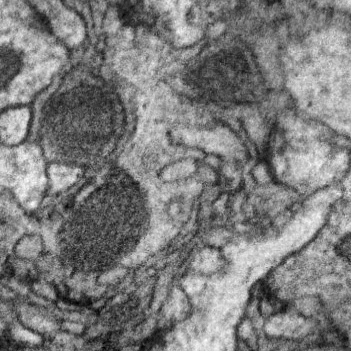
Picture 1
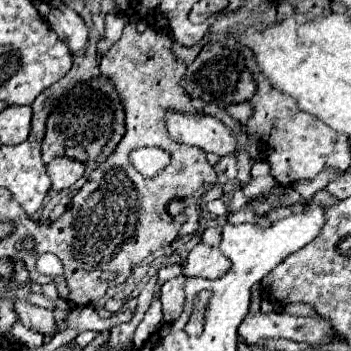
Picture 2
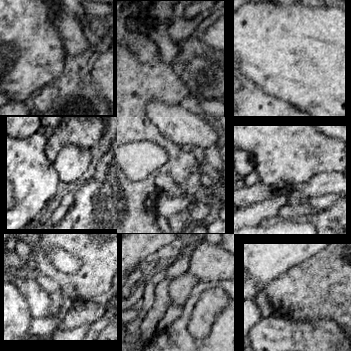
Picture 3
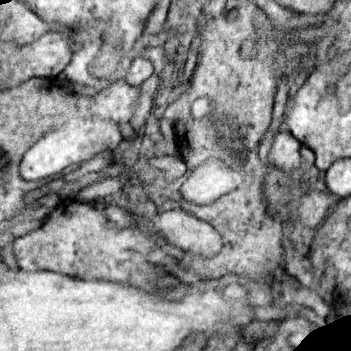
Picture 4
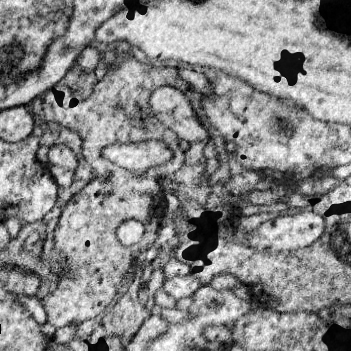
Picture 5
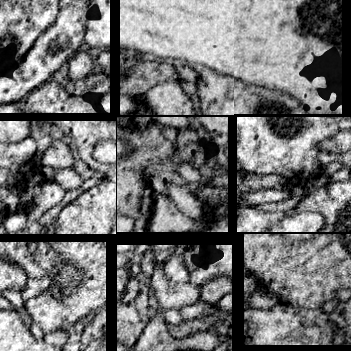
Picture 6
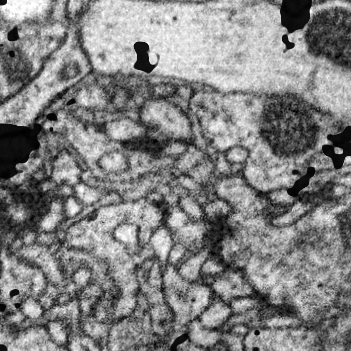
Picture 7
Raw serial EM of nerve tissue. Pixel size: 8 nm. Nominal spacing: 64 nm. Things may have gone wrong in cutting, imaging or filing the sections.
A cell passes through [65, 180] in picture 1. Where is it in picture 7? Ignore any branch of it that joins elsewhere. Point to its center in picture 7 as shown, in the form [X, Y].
[65, 169]

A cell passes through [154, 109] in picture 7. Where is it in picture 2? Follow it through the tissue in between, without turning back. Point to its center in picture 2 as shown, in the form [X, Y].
[209, 134]

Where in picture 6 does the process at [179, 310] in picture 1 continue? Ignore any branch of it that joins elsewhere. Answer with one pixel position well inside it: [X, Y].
[172, 297]

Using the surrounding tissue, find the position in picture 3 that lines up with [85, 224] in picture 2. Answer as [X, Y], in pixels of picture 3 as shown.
[91, 218]

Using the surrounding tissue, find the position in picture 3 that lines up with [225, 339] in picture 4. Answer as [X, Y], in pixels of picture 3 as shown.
[166, 6]

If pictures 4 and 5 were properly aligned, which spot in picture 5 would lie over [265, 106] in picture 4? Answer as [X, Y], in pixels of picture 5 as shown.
[69, 215]

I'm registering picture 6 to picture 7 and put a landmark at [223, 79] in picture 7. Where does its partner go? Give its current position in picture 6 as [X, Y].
[222, 61]

